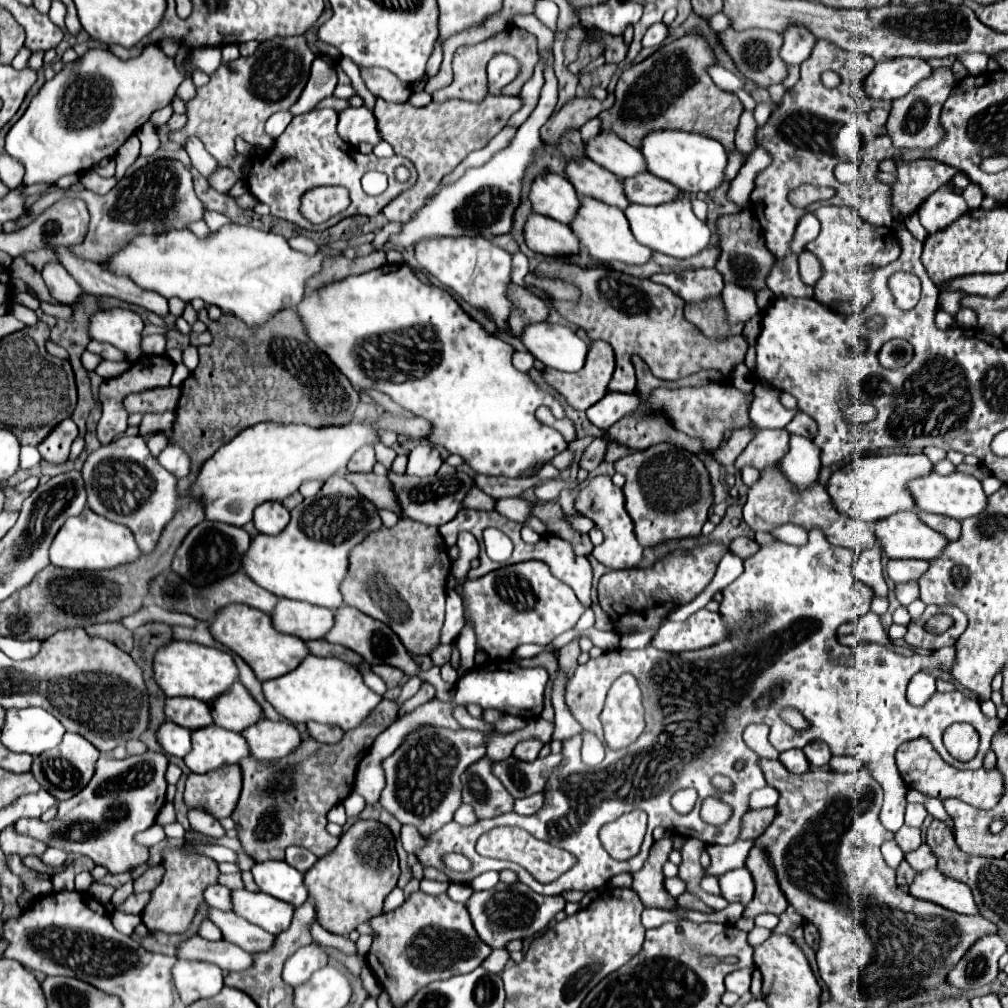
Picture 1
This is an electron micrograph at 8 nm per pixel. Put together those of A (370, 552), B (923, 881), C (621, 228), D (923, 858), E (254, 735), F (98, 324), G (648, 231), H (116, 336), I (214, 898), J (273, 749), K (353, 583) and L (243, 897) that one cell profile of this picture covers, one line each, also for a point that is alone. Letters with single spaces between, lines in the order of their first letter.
A K
B
C
D
E J
F H
G
I
L

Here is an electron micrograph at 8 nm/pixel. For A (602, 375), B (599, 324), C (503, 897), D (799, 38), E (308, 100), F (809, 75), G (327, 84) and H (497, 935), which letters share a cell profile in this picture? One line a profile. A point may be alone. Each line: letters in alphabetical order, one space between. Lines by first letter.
A
B
C H
D
E G
F

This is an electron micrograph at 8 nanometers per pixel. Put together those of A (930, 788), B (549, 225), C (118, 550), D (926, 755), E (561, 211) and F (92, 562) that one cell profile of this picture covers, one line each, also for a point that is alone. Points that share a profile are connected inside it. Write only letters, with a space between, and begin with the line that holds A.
A D
B
C F
E

